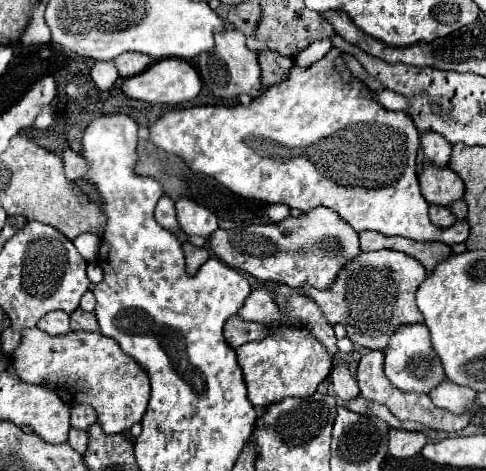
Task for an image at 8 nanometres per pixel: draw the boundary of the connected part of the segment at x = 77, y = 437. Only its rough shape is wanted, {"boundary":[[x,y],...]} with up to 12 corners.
{"boundary":[[69,429],[67,443],[77,451],[87,449],[87,431]]}

